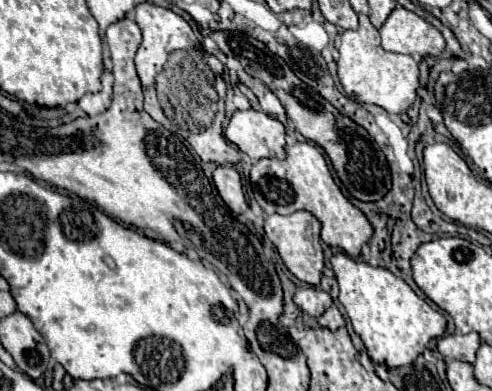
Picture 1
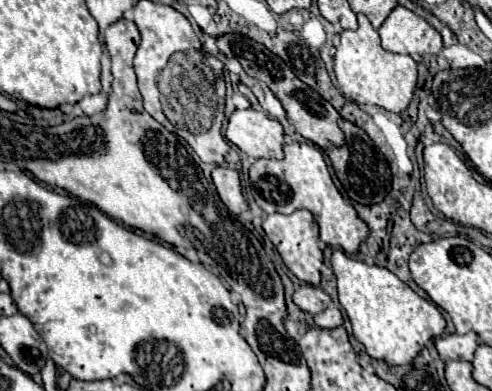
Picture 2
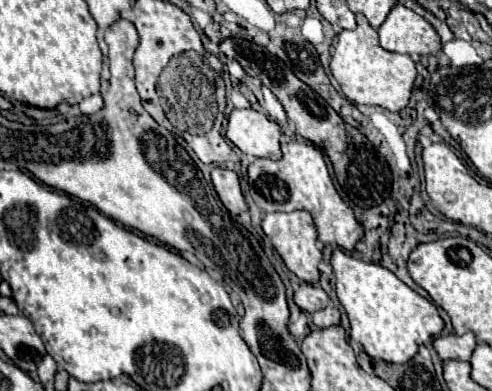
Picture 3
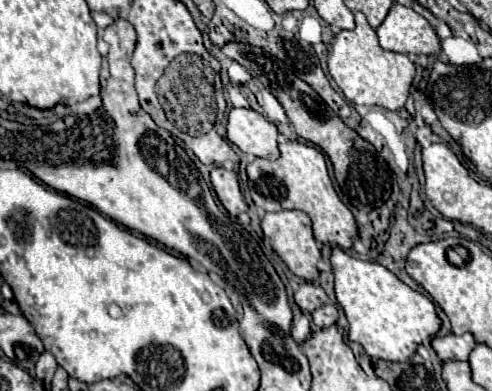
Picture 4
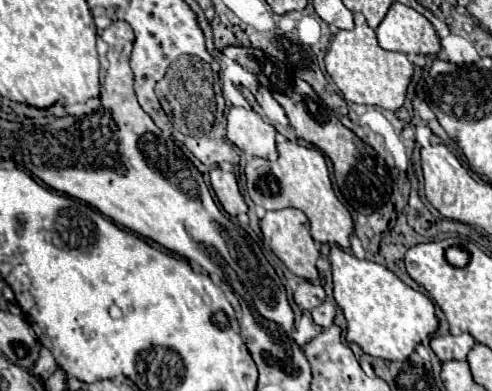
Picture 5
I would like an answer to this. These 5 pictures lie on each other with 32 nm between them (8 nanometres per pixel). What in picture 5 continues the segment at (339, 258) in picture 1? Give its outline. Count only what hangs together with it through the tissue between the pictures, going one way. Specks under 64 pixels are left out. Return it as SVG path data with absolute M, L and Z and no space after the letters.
M338 246L330 250L330 264L334 298L348 324L346 340L356 342L364 354L404 362L414 352L416 344L436 332L438 318L432 300L424 292L412 290L388 268L370 260L358 260Z

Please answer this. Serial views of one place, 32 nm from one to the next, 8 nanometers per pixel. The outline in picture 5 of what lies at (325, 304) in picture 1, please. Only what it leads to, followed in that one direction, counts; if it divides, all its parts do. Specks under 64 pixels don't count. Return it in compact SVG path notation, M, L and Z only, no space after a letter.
M302 280L298 284L298 288L294 290L294 302L304 310L312 310L312 308L320 306L324 300L326 300L326 294L320 284L312 284L308 280Z

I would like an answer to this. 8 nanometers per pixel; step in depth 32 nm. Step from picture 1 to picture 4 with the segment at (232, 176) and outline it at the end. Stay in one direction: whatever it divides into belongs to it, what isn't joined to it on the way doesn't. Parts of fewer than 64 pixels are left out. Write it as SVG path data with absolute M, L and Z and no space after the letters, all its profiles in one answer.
M214 168L210 172L210 182L212 182L214 190L216 190L218 200L228 210L230 216L238 216L240 212L248 212L248 206L244 202L244 196L242 196L240 186L238 186L238 178L236 178L234 172Z

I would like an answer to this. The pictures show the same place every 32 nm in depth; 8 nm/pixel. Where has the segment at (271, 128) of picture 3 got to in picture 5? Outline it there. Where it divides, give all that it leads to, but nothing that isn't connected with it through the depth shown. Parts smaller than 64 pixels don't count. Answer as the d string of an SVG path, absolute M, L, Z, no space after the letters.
M232 106L226 116L226 136L242 152L276 160L276 128L264 122L252 108Z

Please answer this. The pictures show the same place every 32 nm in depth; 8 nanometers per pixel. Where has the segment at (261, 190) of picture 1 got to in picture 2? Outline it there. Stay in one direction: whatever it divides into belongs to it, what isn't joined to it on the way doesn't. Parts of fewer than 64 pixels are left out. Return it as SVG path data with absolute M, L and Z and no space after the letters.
M284 144L282 160L256 160L250 166L250 186L256 204L266 214L272 214L274 210L280 214L292 214L300 208L312 212L314 220L320 226L320 240L328 246L340 246L344 252L356 254L360 242L368 236L368 226L358 218L356 210L340 196L338 188L330 178L322 152L314 144Z

